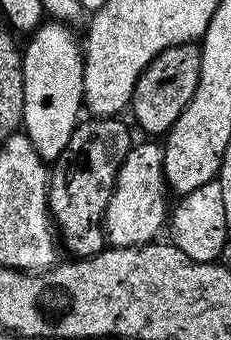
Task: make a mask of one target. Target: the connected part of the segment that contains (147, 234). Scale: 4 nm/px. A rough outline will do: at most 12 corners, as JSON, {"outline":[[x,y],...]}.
{"outline":[[162,143],[127,152],[105,213],[110,247],[167,226]]}

